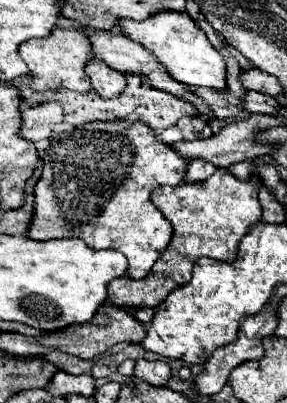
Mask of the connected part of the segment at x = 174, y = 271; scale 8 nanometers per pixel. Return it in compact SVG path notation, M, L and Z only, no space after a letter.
M216 170L208 180L182 186L160 186L152 192L152 204L172 224L174 236L168 248L152 266L150 274L142 280L128 276L116 278L108 284L108 300L122 308L158 306L174 288L184 286L190 280L190 270L196 258L210 256L220 262L234 262L240 238L248 232L250 224L258 222L262 208L258 202L258 182L240 182L228 170Z

